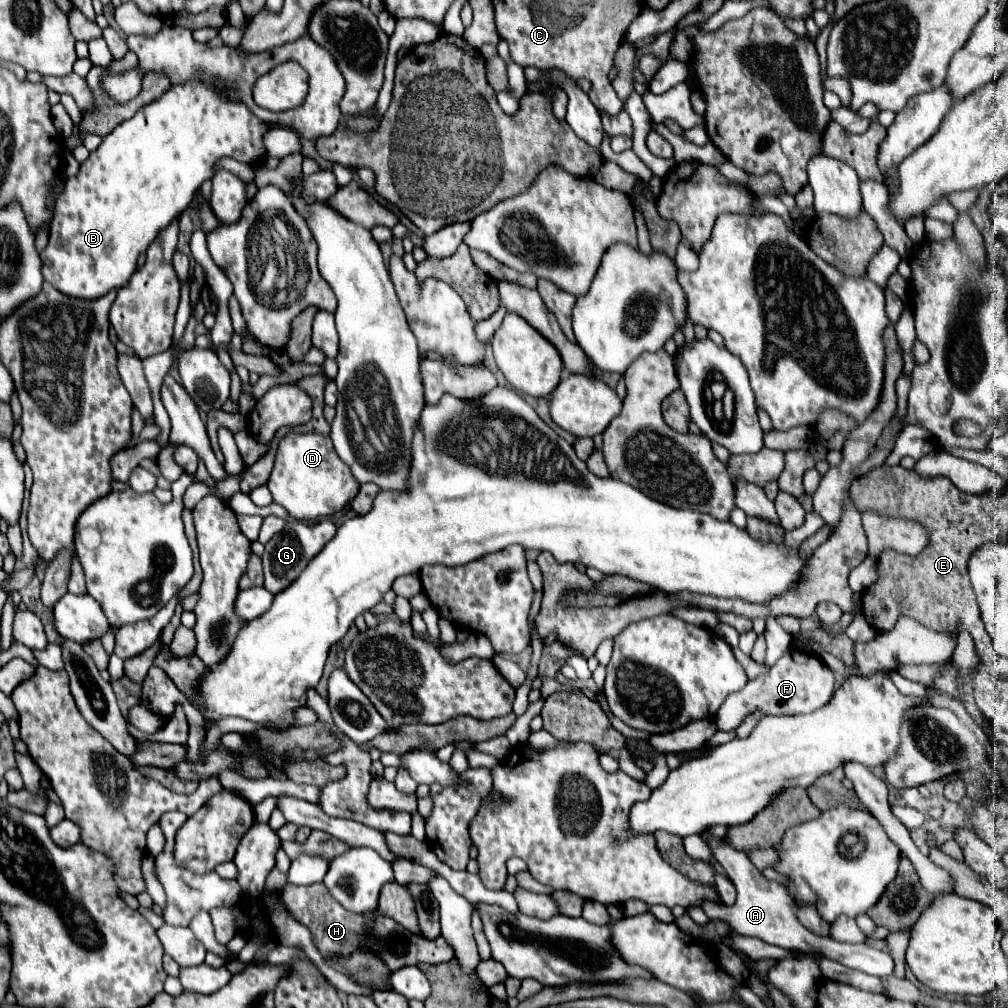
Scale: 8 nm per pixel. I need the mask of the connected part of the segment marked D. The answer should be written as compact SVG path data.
M288 434L280 440L274 470L268 480L274 502L284 506L292 518L314 520L342 510L358 492L350 468L336 456L332 440L320 434Z

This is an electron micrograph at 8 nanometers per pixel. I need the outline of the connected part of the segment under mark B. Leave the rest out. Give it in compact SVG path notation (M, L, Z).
M188 80L186 84L178 84L178 86L172 86L164 96L160 96L160 100L140 108L140 112L136 112L130 120L118 124L108 136L102 138L102 144L98 146L98 150L94 150L88 160L84 160L80 164L80 170L76 176L70 176L66 180L66 186L62 190L62 194L56 198L56 206L54 206L54 218L52 218L52 224L50 224L50 240L48 240L48 246L42 250L42 276L48 284L52 284L56 290L64 292L66 296L72 296L72 298L84 298L84 300L96 300L104 294L108 294L110 290L118 290L118 288L124 288L124 284L128 284L130 276L136 272L136 260L138 260L138 254L142 250L148 248L148 244L156 238L156 234L166 228L176 216L182 214L182 210L190 204L194 192L202 186L202 182L206 178L212 176L212 166L218 158L222 156L232 156L240 162L246 162L246 164L252 164L252 162L258 162L262 160L264 156L264 146L262 146L262 136L264 132L268 130L268 126L258 120L242 102L230 102L230 100L224 100L224 96L218 96L216 92L220 92L220 88L212 88L212 82L202 82L202 80Z

